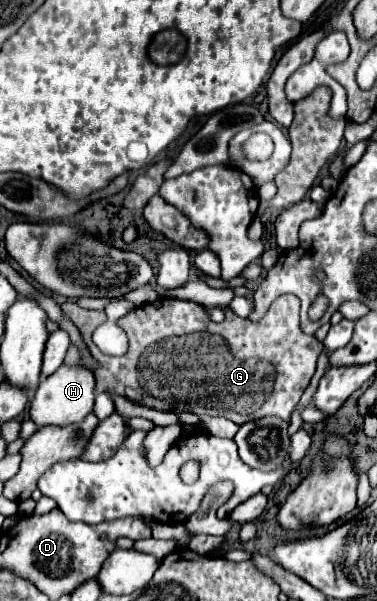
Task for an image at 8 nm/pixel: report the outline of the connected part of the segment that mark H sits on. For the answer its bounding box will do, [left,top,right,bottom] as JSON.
[30,367,96,427]

